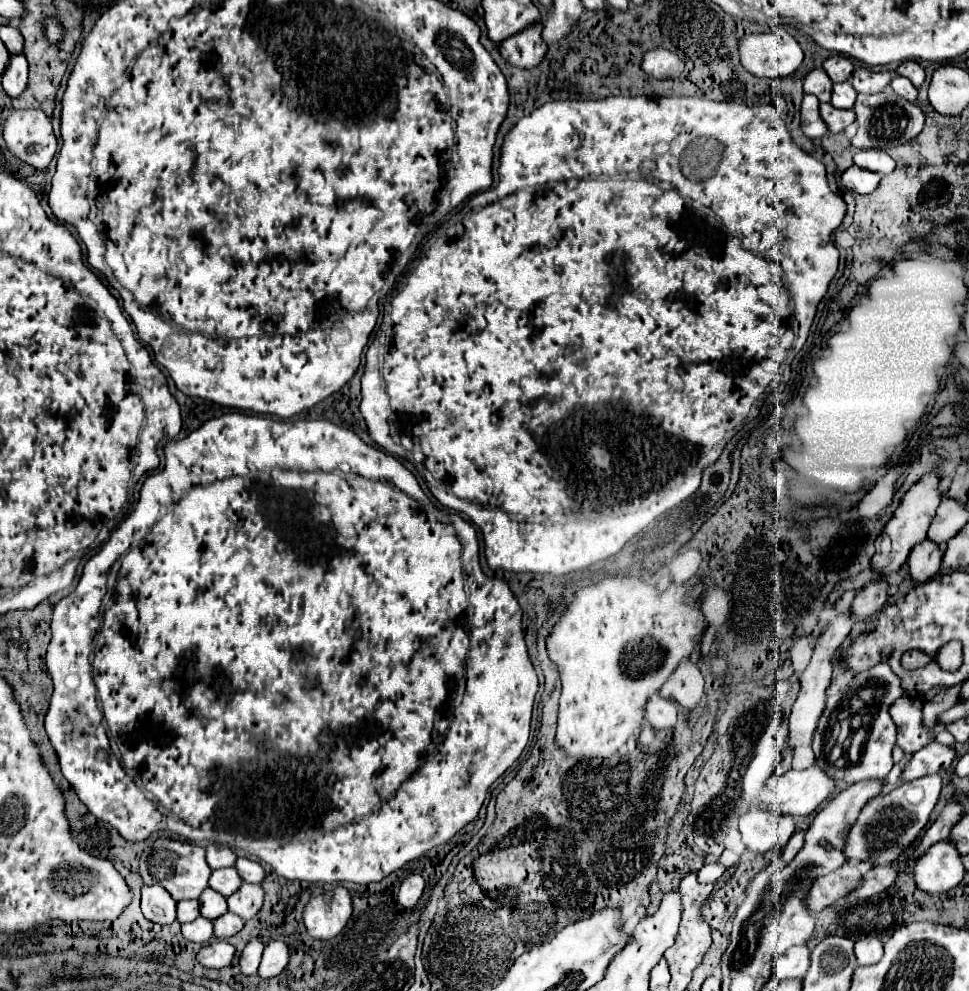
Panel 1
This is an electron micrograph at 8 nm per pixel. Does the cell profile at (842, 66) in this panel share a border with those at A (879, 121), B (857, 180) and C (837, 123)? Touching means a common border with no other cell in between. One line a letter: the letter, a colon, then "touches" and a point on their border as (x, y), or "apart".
A: apart
B: apart
C: apart

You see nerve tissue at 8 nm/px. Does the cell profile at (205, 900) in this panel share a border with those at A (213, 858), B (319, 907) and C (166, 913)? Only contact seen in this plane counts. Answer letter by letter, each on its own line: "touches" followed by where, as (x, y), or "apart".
A: apart
B: apart
C: apart

